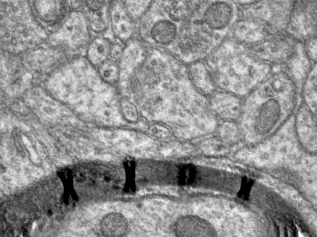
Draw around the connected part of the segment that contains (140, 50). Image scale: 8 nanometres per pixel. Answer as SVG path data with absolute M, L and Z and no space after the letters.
M137 36L124 43L118 61L118 80L115 84L120 97L131 101L131 81L146 59L148 46Z

